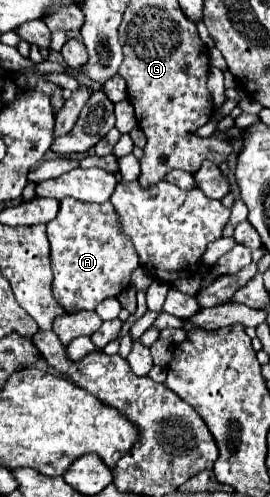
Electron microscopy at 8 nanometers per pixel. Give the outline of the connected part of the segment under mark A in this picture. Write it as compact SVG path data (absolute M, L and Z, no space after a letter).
M63 198L59 214L47 222L47 238L51 242L53 264L53 298L65 312L95 310L105 300L119 296L127 286L131 272L139 266L137 252L129 238L119 232L117 214L111 202L81 202L77 198Z

